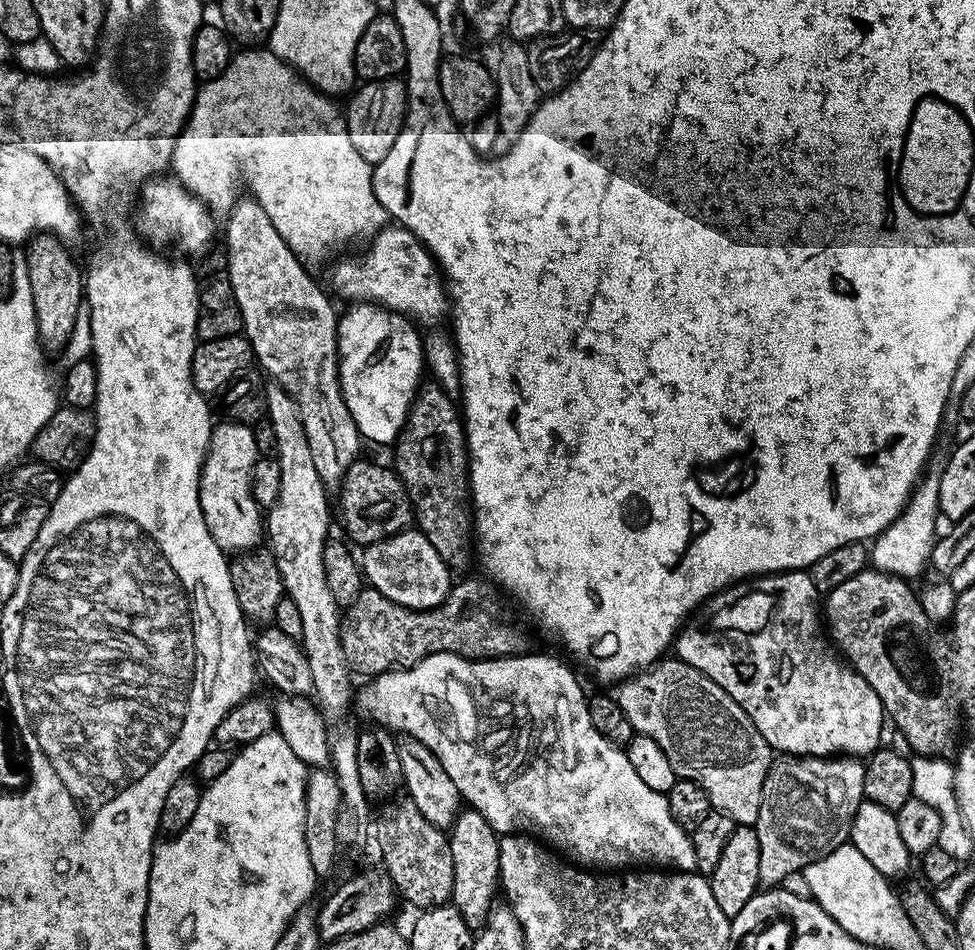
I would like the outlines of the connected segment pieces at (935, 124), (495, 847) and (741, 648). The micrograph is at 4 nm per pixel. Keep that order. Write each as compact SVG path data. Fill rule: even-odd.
M927 100L918 102L916 117L912 123L912 136L908 136L908 156L904 156L904 188L908 188L908 197L916 203L916 208L924 208L924 212L944 212L944 208L952 208L952 188L958 183L957 169L948 168L948 104L935 104Z
M465 807L456 815L456 821L452 823L447 838L450 846L450 858L454 862L454 886L452 887L451 903L462 914L462 918L468 923L469 928L476 930L488 919L488 914L494 907L492 899L495 898L496 892L498 896L500 888L500 867L498 866L500 836L492 829L490 822L486 822L486 818L482 818L482 814L478 814L478 810Z
M804 570L773 572L753 579L749 584L752 584L749 588L729 586L723 592L717 592L711 600L701 604L688 617L684 627L676 633L675 655L682 662L686 662L697 668L702 674L706 674L718 686L722 686L722 690L726 690L726 694L730 694L730 698L734 698L734 702L738 702L738 706L742 706L742 710L746 710L750 722L754 722L754 726L762 734L762 738L766 738L766 742L777 753L789 756L826 757L831 757L833 754L845 754L850 758L864 758L875 752L877 748L881 747L880 735L884 732L884 724L886 725L884 707L878 694L870 686L870 682L866 682L866 678L862 678L862 674L858 674L851 664L841 659L837 649L830 643L829 637L822 631L822 596L816 591L811 575Z

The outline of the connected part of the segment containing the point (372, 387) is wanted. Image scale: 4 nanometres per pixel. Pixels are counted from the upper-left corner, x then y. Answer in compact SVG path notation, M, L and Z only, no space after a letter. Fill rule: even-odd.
M356 302L345 316L343 313L339 317L336 325L336 355L340 365L342 398L346 402L346 410L350 410L350 418L354 418L361 437L367 443L369 440L372 444L395 445L421 387L420 375L426 372L421 333L416 333L404 320L407 319L403 315L393 315L383 306L372 302Z

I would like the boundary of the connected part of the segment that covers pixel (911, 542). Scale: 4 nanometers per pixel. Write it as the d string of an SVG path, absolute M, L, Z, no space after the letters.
M928 464L921 480L917 483L908 497L907 504L899 516L885 532L881 532L870 544L870 564L879 572L889 572L892 576L913 578L929 563L932 554L932 545L937 543L936 516L940 511L940 483L946 465Z

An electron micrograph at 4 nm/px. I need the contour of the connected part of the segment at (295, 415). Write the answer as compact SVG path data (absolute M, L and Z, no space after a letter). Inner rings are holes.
M275 382L269 385L263 389L268 404L266 420L272 425L274 438L278 438L274 458L278 466L282 466L282 490L278 502L266 512L266 540L272 543L270 550L278 562L287 599L292 600L302 614L302 647L306 662L310 662L310 678L314 678L314 703L325 721L332 725L346 719L348 707L353 707L354 676L340 641L342 612L330 594L323 570L323 550L330 540L329 493L322 478L318 478L314 457L310 454L310 442L306 442L306 430L300 421L298 406L292 401L292 393Z

